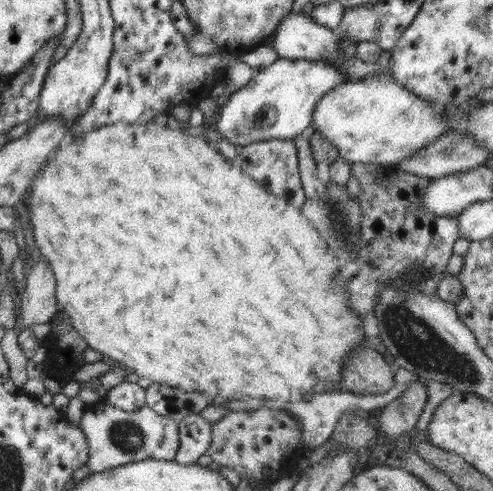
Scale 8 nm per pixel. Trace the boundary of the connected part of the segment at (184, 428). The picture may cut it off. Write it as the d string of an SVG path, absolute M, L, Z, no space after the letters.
M187 413L182 420L177 421L180 446L178 447L175 462L191 465L210 448L212 440L212 424L200 413Z

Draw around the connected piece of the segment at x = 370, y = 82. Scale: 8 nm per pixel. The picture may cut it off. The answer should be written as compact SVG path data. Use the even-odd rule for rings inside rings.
M374 73L363 79L345 80L342 85L327 92L316 103L311 127L334 145L340 158L350 163L372 163L389 167L397 166L403 160L414 156L419 150L436 142L440 136L450 131L444 112L438 106L421 99L411 90L398 84L390 74L381 73Z

